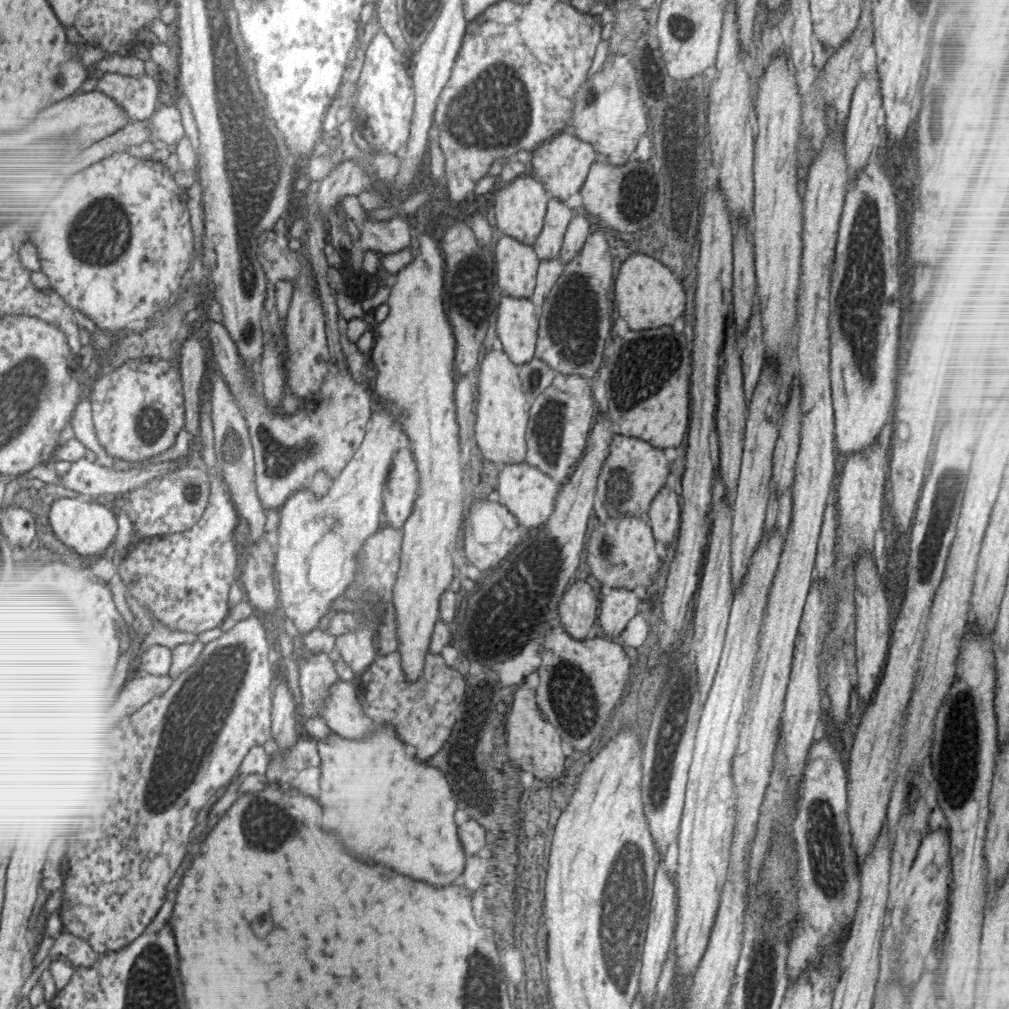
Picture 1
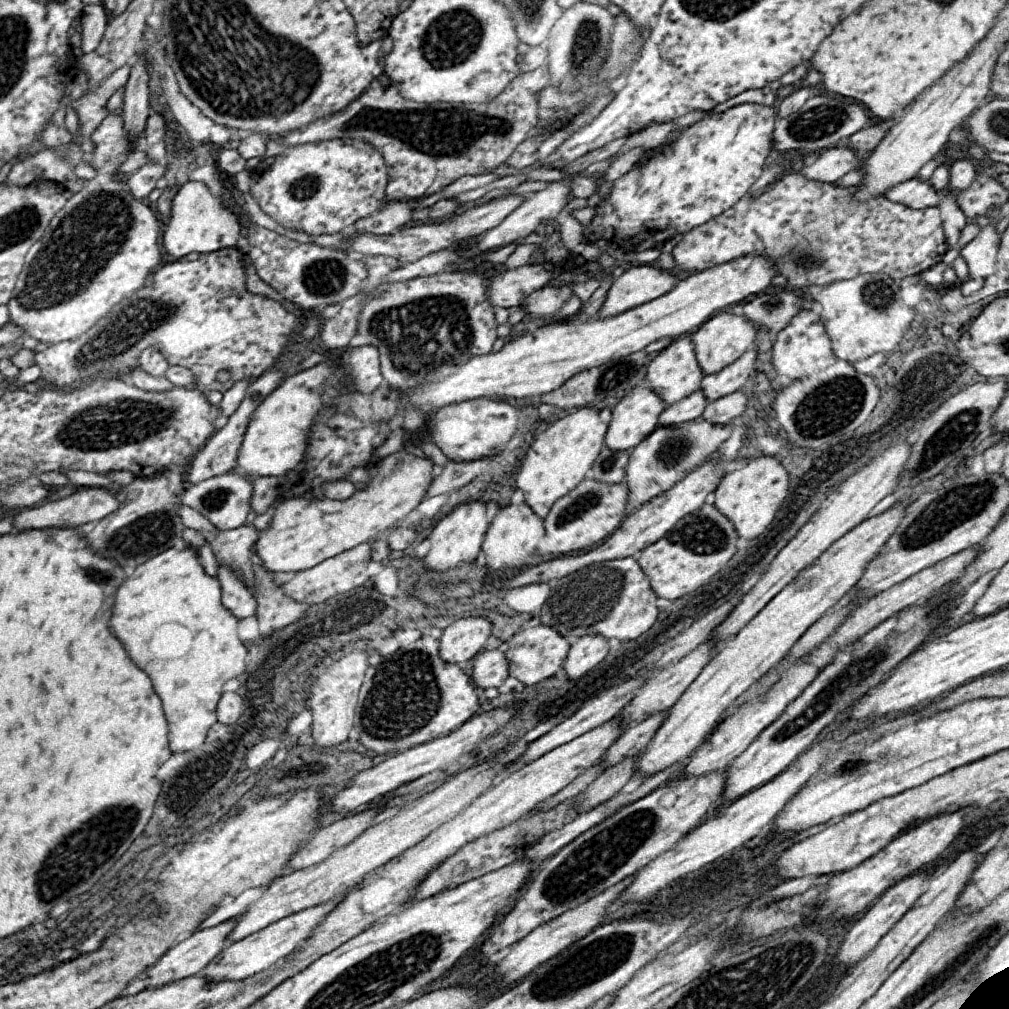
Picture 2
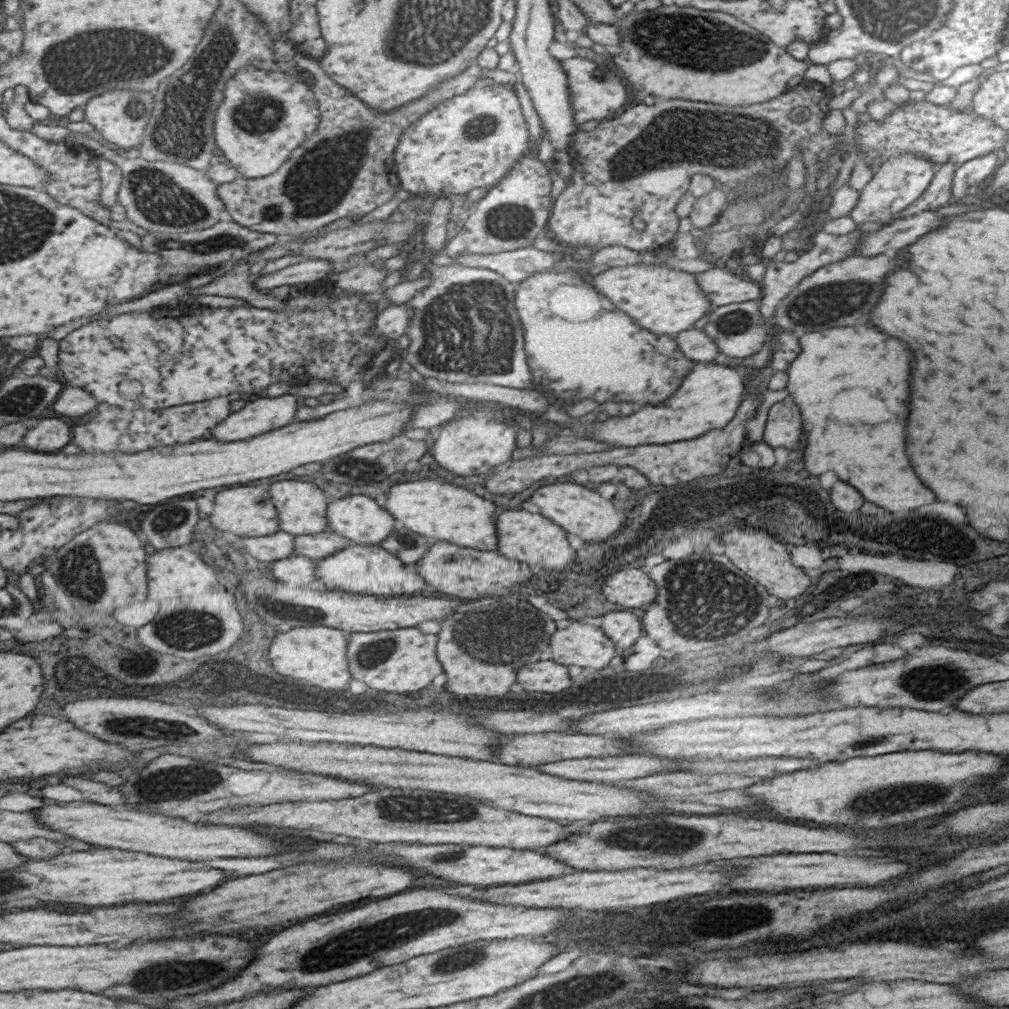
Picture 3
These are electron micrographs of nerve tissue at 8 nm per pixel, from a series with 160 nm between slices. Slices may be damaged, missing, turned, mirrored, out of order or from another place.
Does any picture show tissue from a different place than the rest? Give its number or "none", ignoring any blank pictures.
none

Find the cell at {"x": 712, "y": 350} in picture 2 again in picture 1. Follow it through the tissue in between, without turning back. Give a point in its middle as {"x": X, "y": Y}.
{"x": 521, "y": 208}

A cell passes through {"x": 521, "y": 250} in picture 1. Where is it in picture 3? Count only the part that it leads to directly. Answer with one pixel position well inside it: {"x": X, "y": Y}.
{"x": 301, "y": 507}

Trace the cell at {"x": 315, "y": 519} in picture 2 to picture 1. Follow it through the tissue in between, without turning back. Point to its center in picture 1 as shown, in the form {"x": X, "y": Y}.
{"x": 413, "y": 358}

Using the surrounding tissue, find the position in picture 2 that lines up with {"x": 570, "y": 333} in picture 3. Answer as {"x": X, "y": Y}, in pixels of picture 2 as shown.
{"x": 346, "y": 410}

